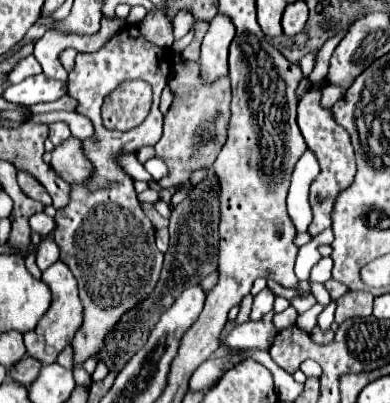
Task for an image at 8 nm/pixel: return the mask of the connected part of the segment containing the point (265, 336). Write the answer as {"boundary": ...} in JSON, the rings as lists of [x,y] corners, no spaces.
{"boundary":[[[275,312],[265,314],[257,322],[245,322],[239,324],[227,338],[225,344],[235,350],[235,348],[259,348],[259,350],[269,350],[271,340],[275,340],[275,328],[271,324]]]}

